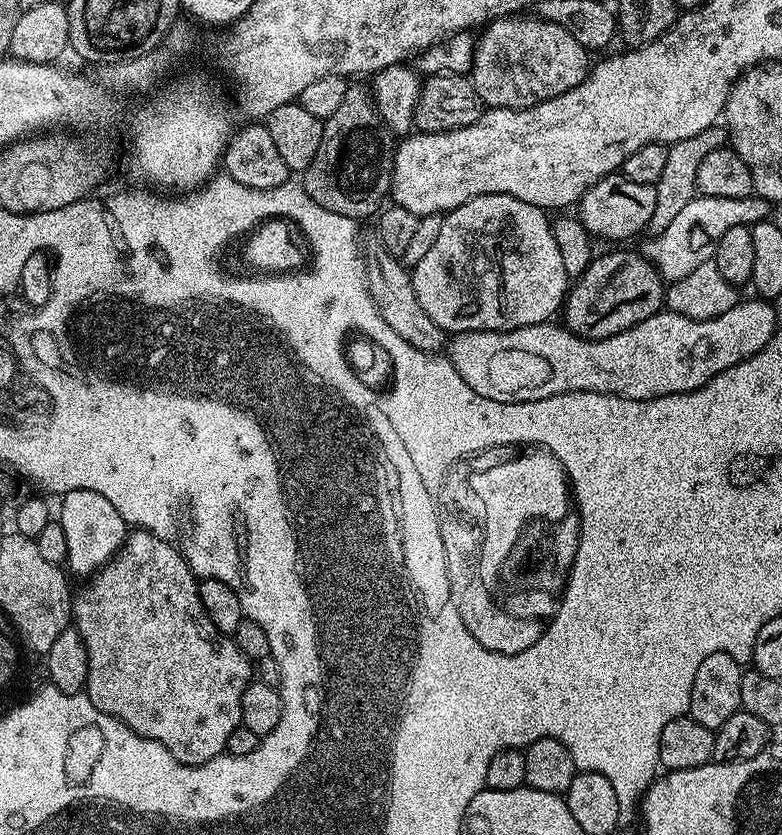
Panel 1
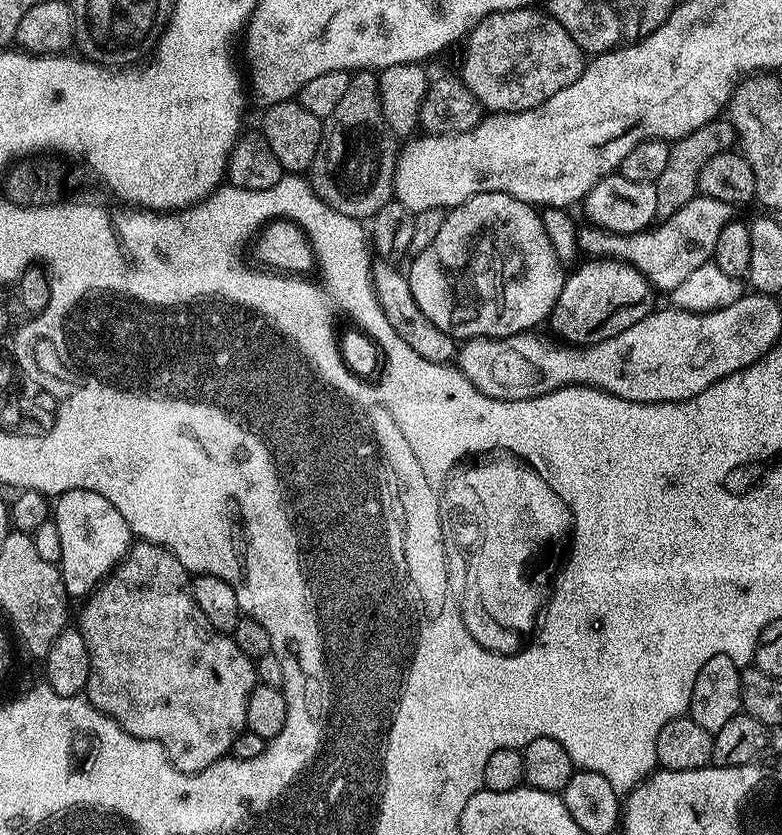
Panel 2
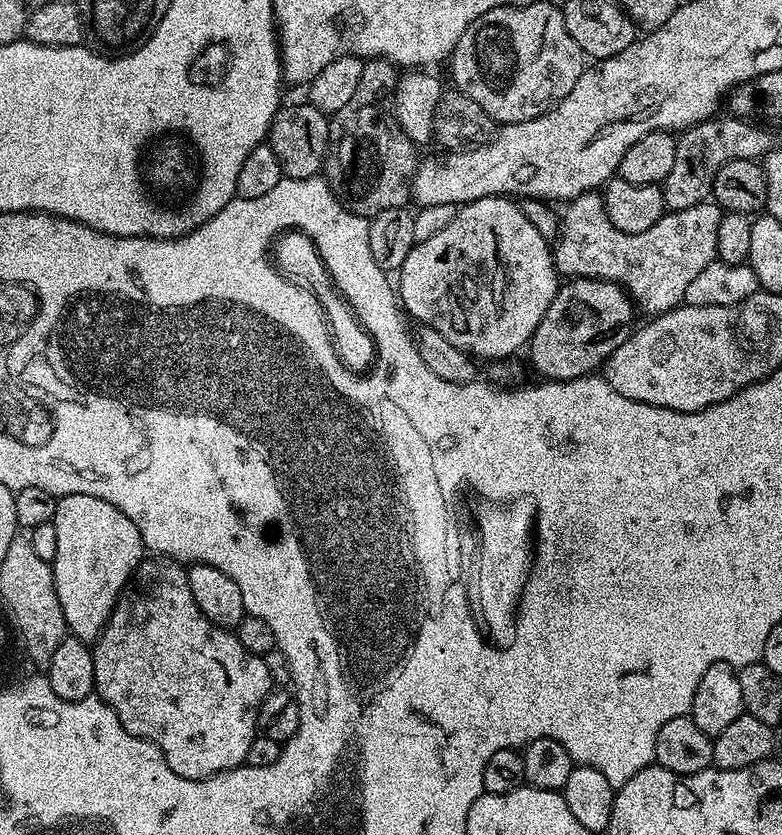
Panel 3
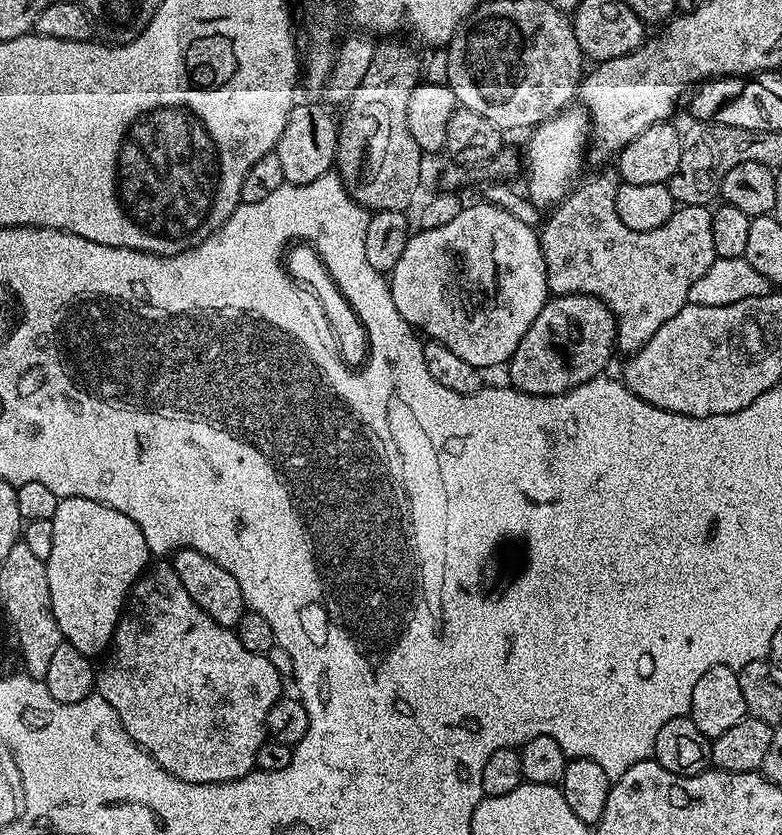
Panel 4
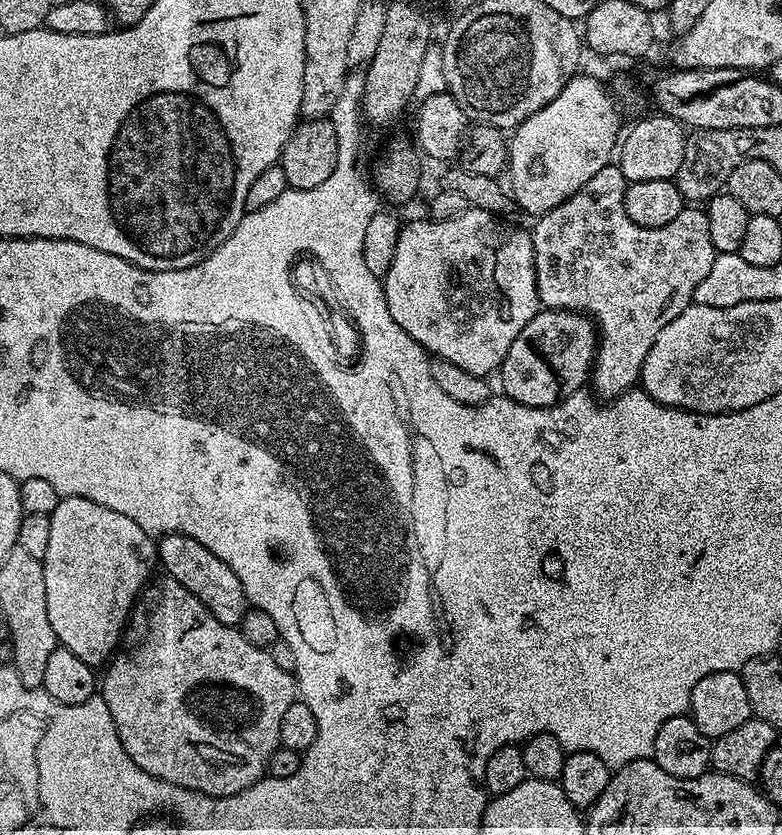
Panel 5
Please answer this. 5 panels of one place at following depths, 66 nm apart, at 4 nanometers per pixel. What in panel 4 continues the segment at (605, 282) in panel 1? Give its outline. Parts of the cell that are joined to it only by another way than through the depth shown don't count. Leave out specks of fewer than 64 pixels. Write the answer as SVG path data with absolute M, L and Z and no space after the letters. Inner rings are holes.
M566 294L552 296L542 306L530 328L523 334L522 340L514 350L511 360L506 365L511 387L519 392L535 396L557 396L563 392L574 390L594 377L601 375L604 368L612 360L612 352L616 348L616 320L604 301L590 294Z

